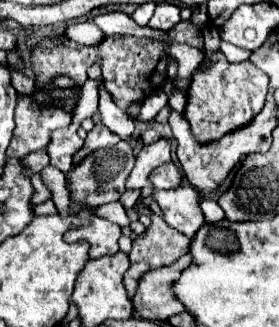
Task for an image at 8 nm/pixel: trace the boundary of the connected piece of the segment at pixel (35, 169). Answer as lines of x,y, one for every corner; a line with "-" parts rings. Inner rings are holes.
46,150
32,152
32,154
28,154
26,158
20,160
20,164
22,164
22,172
24,172
26,176
38,174
48,162
50,162
50,158
48,158
48,152
46,152

